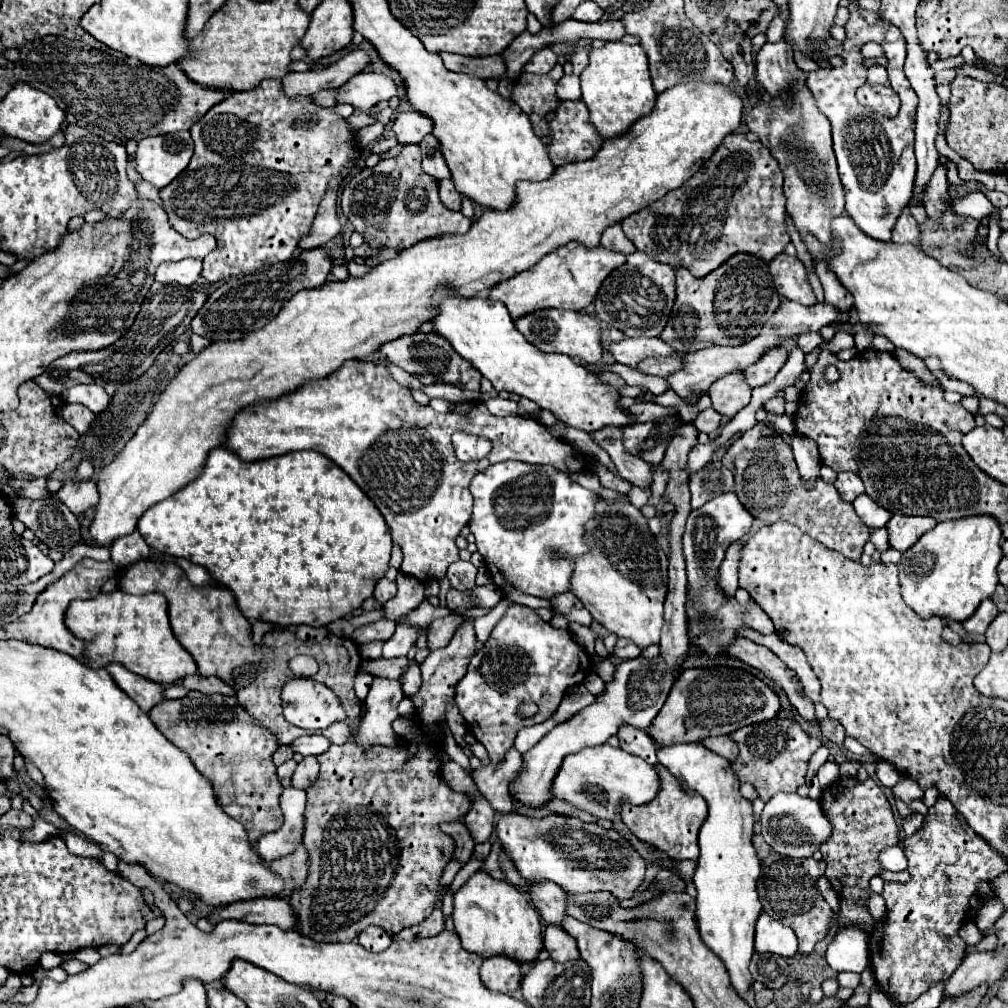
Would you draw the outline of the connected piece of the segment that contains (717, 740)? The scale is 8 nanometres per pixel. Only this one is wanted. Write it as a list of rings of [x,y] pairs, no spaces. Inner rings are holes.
[[[720,735],[720,737],[710,737],[710,739],[704,739],[702,741],[708,749],[712,749],[714,753],[722,755],[722,757],[728,757],[730,761],[734,761],[734,757],[738,755],[738,743],[732,741],[728,735]]]

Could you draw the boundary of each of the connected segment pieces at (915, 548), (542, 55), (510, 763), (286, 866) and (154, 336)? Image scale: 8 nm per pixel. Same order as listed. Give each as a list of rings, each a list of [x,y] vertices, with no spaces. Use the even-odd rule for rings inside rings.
[[[980,515],[942,521],[902,553],[898,561],[902,599],[922,619],[940,617],[944,621],[962,623],[974,615],[978,603],[992,597],[998,585],[996,567],[1000,559],[1000,527],[992,517]]]
[[[546,47],[546,49],[540,49],[524,67],[526,73],[548,73],[552,67],[556,65],[556,53]]]
[[[510,749],[500,765],[486,765],[472,771],[472,779],[476,783],[478,793],[484,799],[488,799],[496,813],[512,811],[512,797],[508,785],[518,775],[520,767],[522,767],[520,753],[516,749]]]
[[[300,845],[298,851],[294,851],[294,855],[286,855],[286,859],[276,859],[274,863],[270,863],[272,871],[282,877],[284,881],[288,881],[284,885],[284,891],[274,895],[274,897],[290,897],[294,891],[302,889],[306,875],[308,875],[308,855],[306,849]]]
[[[156,281],[150,287],[132,327],[116,343],[98,351],[74,351],[62,359],[56,359],[48,367],[48,371],[34,381],[44,391],[58,395],[64,389],[74,387],[78,383],[106,385],[106,383],[126,383],[130,379],[136,379],[148,371],[148,367],[154,363],[160,351],[164,351],[174,339],[178,339],[190,327],[190,321],[194,319],[194,315],[198,313],[204,301],[206,295],[194,287],[178,287],[176,283],[164,285]]]

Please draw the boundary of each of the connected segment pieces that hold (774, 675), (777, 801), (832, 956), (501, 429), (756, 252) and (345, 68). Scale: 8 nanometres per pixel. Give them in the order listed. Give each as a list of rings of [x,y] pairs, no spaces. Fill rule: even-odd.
[[[740,637],[740,639],[736,639],[734,645],[730,645],[730,655],[738,657],[746,665],[766,673],[772,681],[776,681],[780,685],[780,689],[786,693],[790,705],[802,715],[802,719],[808,723],[816,723],[814,703],[802,695],[802,687],[796,681],[794,671],[784,661],[780,661],[770,649],[758,645],[750,639]]]
[[[778,793],[774,795],[762,815],[760,815],[760,825],[762,825],[762,837],[764,841],[780,855],[784,857],[794,857],[794,859],[804,859],[812,857],[818,847],[828,841],[832,835],[832,823],[822,811],[822,805],[818,799],[810,797],[800,797],[798,793]]]
[[[844,927],[828,945],[826,961],[834,971],[862,973],[870,961],[868,935],[858,927]]]
[[[346,361],[340,369],[336,369],[324,379],[304,381],[290,395],[282,395],[280,399],[270,399],[270,401],[258,401],[254,405],[244,407],[244,411],[238,411],[232,423],[228,425],[226,435],[228,437],[224,447],[246,463],[270,459],[302,449],[318,451],[328,459],[332,459],[340,469],[344,469],[352,477],[352,481],[372,499],[372,503],[384,515],[392,531],[394,545],[398,545],[404,553],[402,571],[420,581],[444,577],[448,565],[458,559],[458,547],[454,545],[454,539],[458,537],[462,527],[468,525],[472,515],[472,495],[468,491],[468,485],[472,477],[482,469],[486,469],[488,465],[514,459],[534,465],[552,465],[564,473],[590,469],[586,459],[578,455],[570,443],[554,439],[548,433],[548,429],[532,417],[520,417],[520,415],[494,417],[490,415],[484,403],[474,403],[468,417],[462,417],[454,411],[436,413],[428,405],[418,405],[410,389],[394,381],[384,365],[372,361]],[[454,431],[482,433],[486,439],[492,441],[492,451],[480,461],[462,463],[454,455],[454,447],[452,447]]]
[[[730,133],[694,177],[650,207],[626,217],[622,221],[622,229],[634,247],[646,253],[652,261],[666,263],[674,269],[684,267],[700,279],[718,269],[736,253],[750,253],[764,263],[770,263],[776,255],[780,255],[790,243],[784,205],[786,197],[782,193],[782,171],[778,161],[760,141],[750,143],[742,133]]]
[[[354,49],[334,65],[326,69],[310,69],[306,73],[290,73],[286,79],[282,77],[282,93],[292,97],[298,95],[314,95],[322,89],[338,89],[342,83],[346,83],[356,73],[364,71],[368,65],[368,55],[362,49]]]

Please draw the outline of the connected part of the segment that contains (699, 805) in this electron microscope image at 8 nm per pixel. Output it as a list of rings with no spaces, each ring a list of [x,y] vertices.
[[[656,765],[656,769],[662,781],[662,791],[656,795],[654,803],[642,807],[634,807],[630,803],[622,805],[622,821],[638,839],[664,851],[670,859],[698,861],[698,831],[708,815],[708,805],[700,795],[688,795],[686,791],[682,793],[680,781],[674,779],[670,771],[660,765]]]

